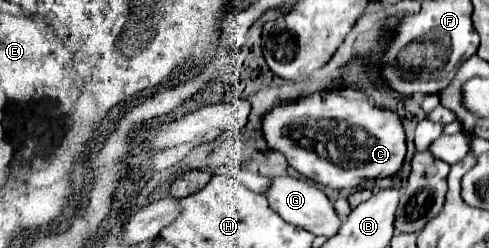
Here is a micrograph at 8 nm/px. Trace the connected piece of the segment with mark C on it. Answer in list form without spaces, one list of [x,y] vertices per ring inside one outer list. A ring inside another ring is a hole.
[[[339,92],[311,94],[297,100],[295,104],[279,106],[267,114],[267,122],[275,122],[275,126],[267,126],[263,130],[269,142],[269,148],[285,152],[289,164],[297,168],[305,178],[311,178],[317,184],[323,184],[329,188],[351,190],[369,180],[395,176],[401,170],[407,154],[407,136],[403,130],[403,120],[397,112],[371,106],[365,100],[349,100]]]

